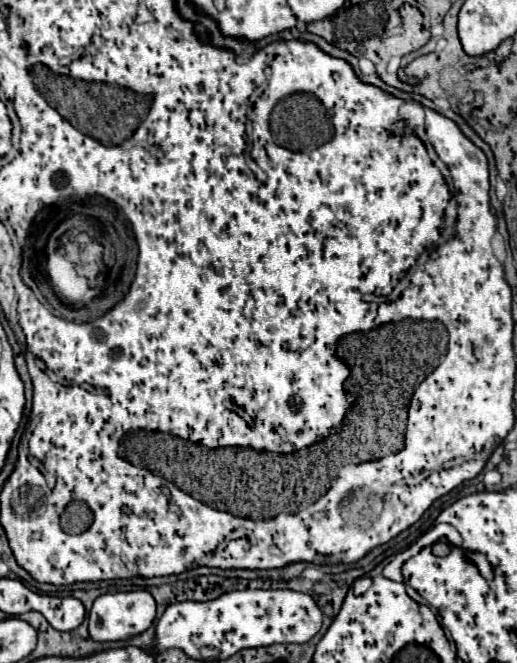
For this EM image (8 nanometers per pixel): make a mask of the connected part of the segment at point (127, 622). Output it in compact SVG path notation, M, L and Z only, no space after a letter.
M121 591L105 593L95 599L89 611L89 635L95 641L119 641L143 633L155 619L155 599L149 591Z

